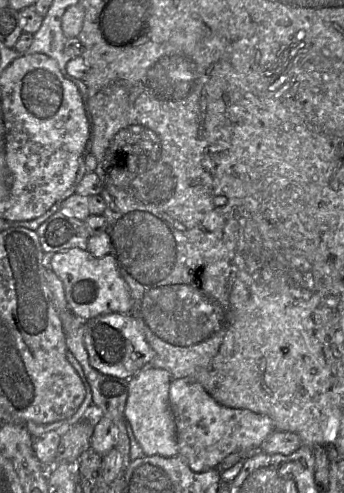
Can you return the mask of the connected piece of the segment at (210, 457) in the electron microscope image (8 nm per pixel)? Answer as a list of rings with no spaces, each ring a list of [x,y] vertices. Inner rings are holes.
[[[191,378],[172,380],[169,392],[179,455],[194,472],[201,473],[217,468],[233,453],[257,451],[275,430],[270,417],[248,410],[224,407],[218,404],[200,383]]]

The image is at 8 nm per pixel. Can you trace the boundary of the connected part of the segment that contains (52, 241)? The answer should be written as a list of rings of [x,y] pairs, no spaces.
[[[58,210],[35,231],[46,255],[71,248],[86,250],[90,233],[84,221]]]

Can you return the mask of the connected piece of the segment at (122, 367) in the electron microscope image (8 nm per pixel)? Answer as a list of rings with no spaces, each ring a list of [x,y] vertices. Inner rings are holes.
[[[104,314],[85,322],[84,346],[91,366],[101,374],[129,380],[154,358],[155,352],[148,344],[137,320],[129,314]]]

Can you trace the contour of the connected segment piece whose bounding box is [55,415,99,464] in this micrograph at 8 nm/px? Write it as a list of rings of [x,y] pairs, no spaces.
[[[97,415],[90,417],[71,427],[62,437],[59,443],[56,462],[76,463],[80,455],[91,447],[91,438],[94,433],[94,426],[98,419]]]

